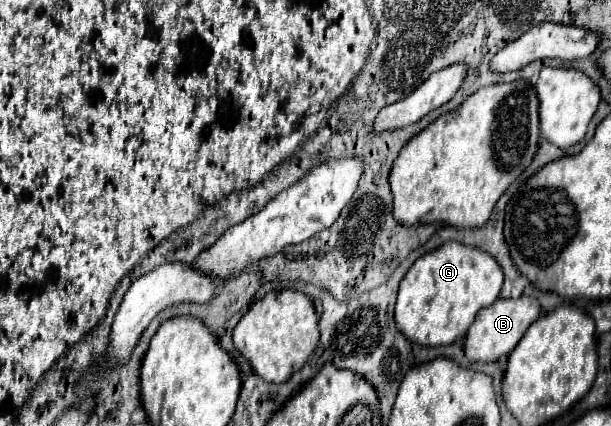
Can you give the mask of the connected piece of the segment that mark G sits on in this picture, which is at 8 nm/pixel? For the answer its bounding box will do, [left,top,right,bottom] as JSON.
[394,240,502,346]

